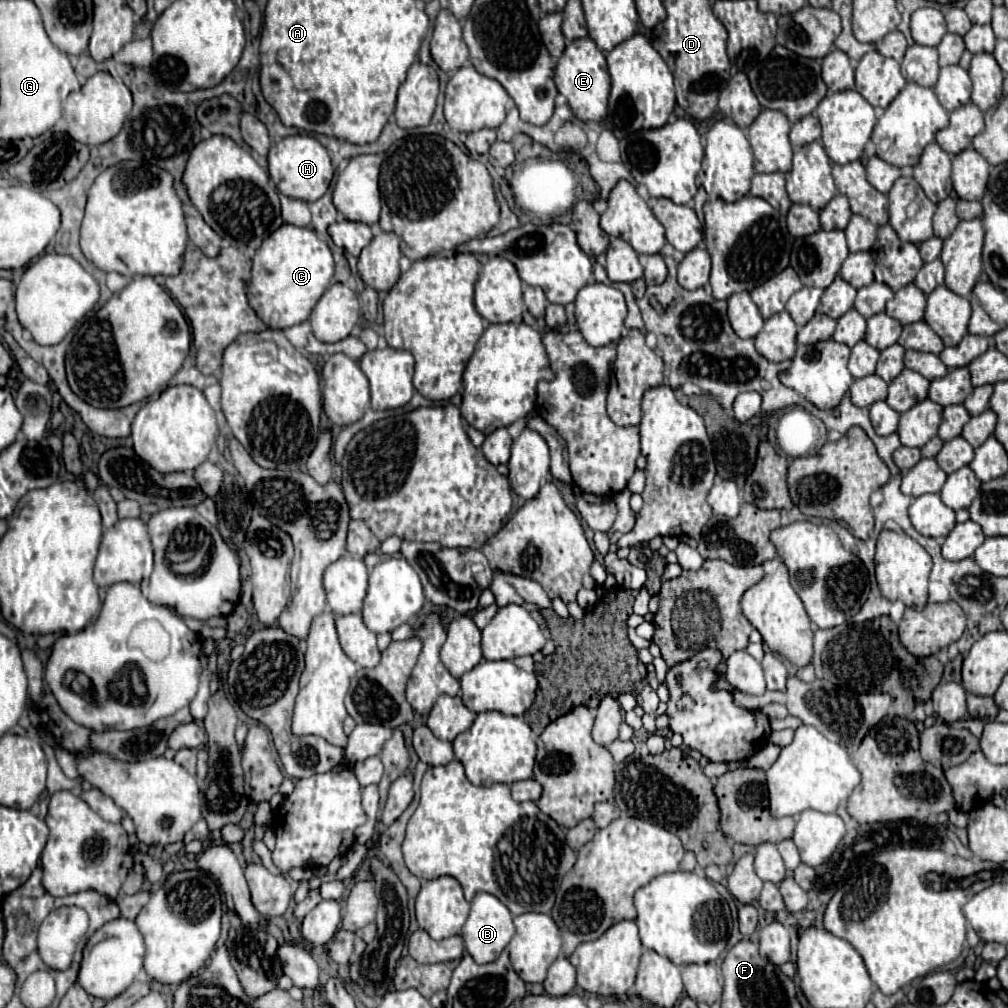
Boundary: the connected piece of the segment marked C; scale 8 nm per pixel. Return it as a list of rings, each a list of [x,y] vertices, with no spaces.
[[[282,224],[256,250],[246,296],[254,312],[268,328],[284,330],[308,320],[314,304],[332,284],[332,274],[334,260],[328,244],[322,242],[310,228]]]

